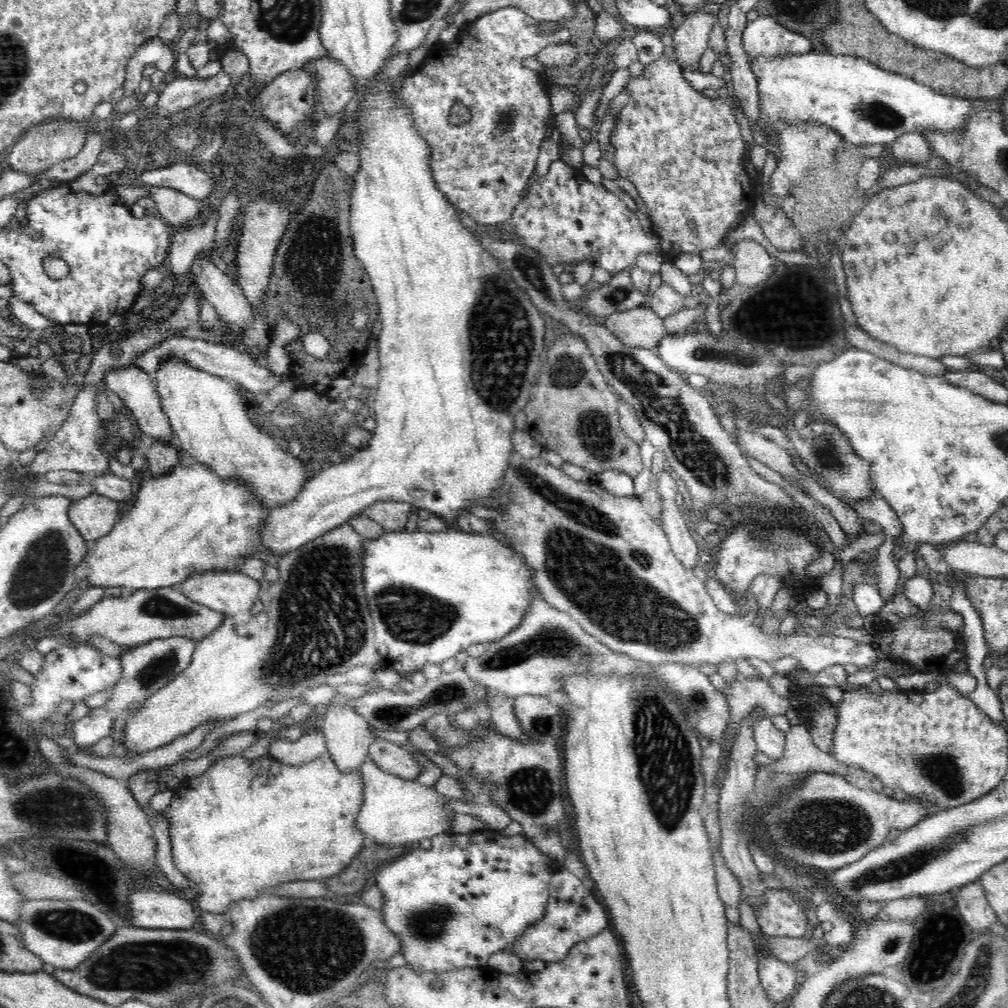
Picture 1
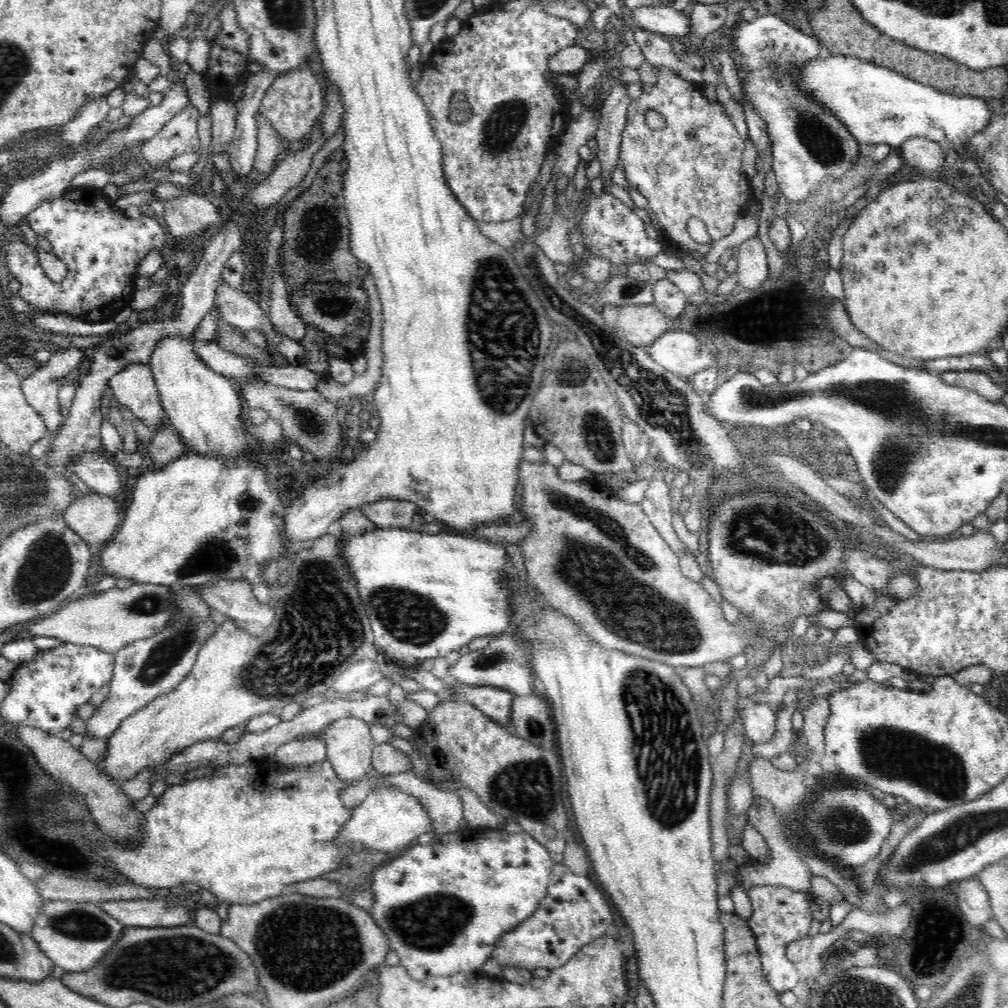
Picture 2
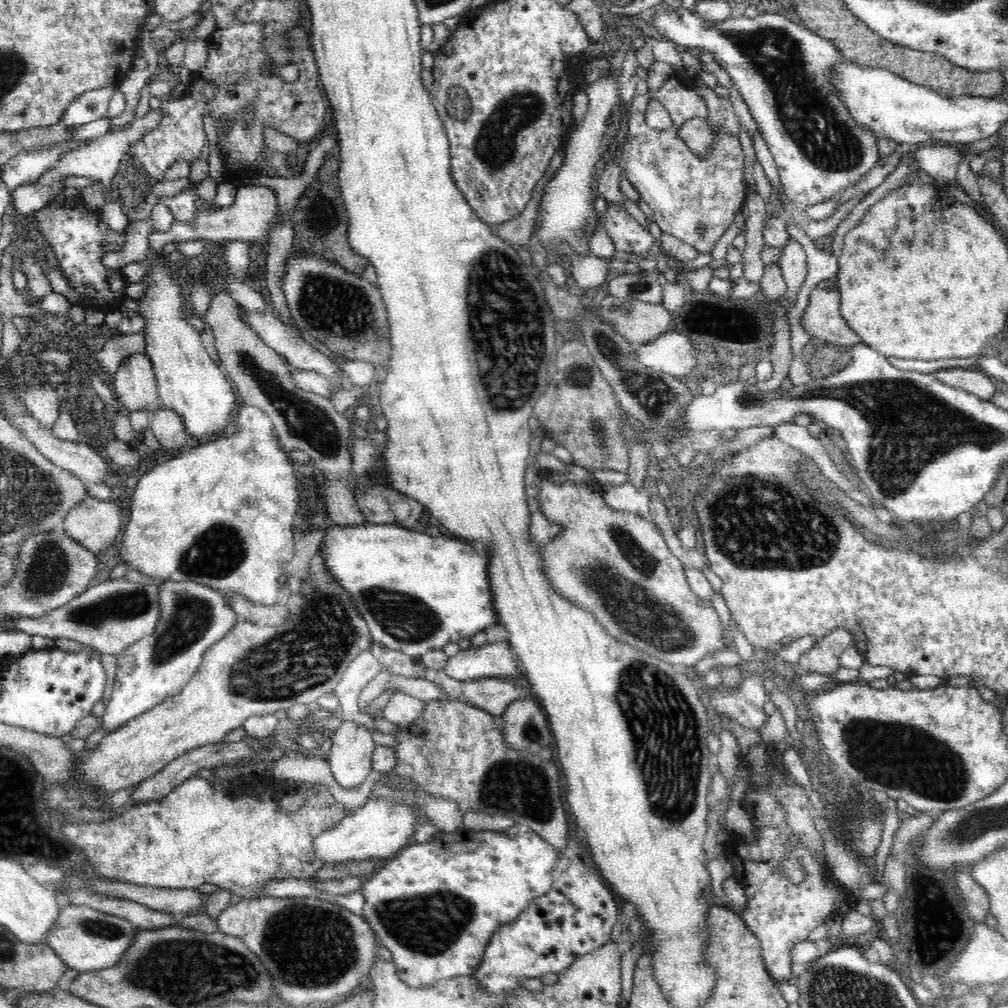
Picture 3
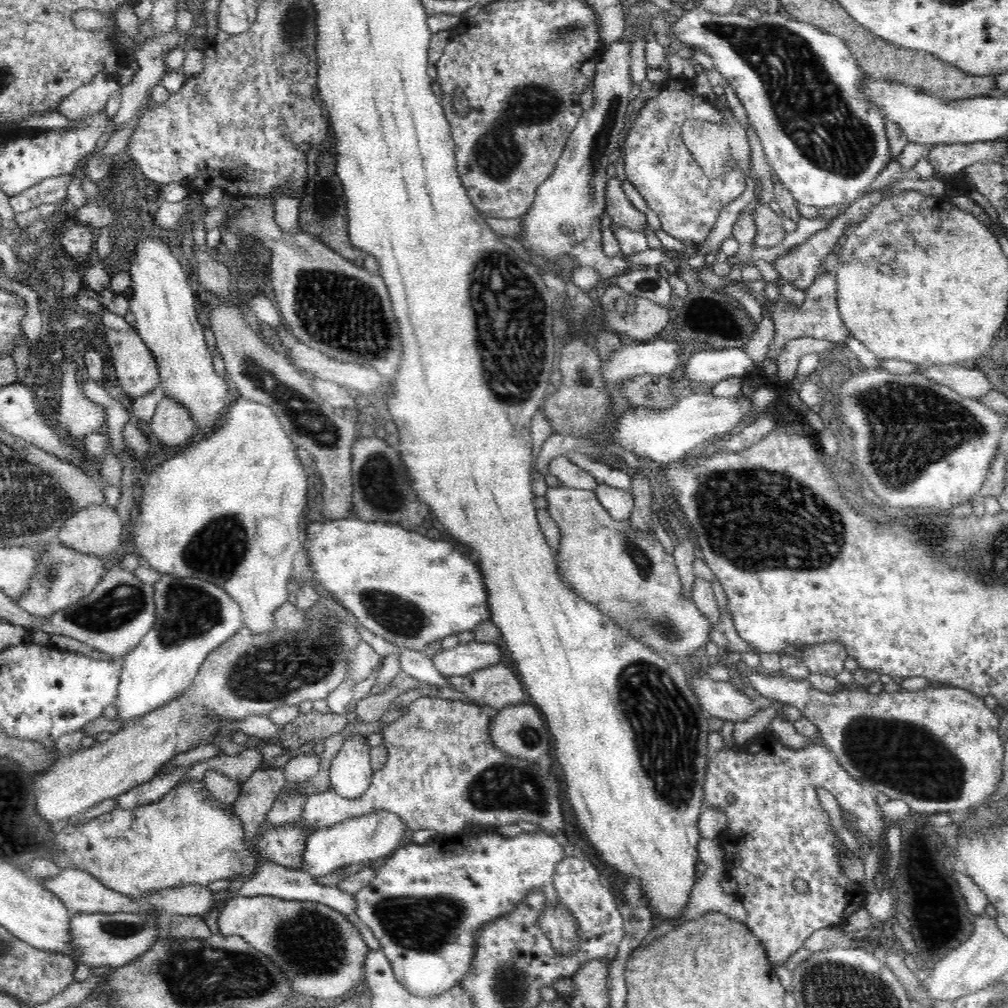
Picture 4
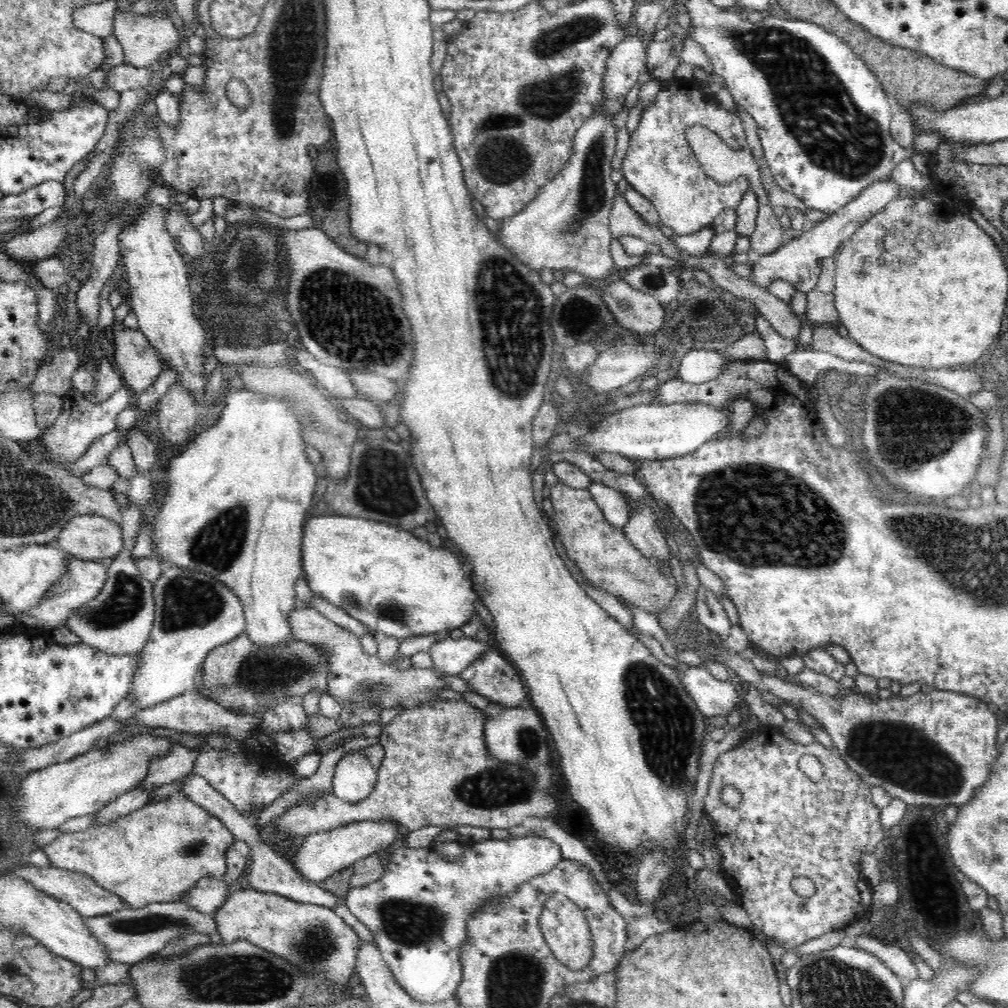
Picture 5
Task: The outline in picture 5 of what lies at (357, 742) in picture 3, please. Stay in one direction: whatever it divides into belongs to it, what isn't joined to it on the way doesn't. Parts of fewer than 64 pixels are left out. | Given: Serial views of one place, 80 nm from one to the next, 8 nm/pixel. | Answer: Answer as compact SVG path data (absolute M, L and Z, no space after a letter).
M362 750L352 751L335 766L334 795L348 804L358 804L373 794L377 781L378 769Z

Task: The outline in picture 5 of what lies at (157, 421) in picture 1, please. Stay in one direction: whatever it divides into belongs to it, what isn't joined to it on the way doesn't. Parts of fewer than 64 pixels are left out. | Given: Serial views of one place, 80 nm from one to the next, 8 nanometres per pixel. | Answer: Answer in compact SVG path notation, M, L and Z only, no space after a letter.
M117 321L111 326L114 329L115 369L129 390L140 394L159 378L162 358L139 328L130 329Z

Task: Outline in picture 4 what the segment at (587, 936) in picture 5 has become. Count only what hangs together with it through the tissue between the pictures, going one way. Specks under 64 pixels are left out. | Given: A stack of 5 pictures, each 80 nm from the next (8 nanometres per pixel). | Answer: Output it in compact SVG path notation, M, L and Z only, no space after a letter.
M468 828L450 836L437 832L428 844L413 843L398 848L377 872L374 883L355 892L355 912L380 941L381 950L391 962L395 977L404 989L426 999L438 997L461 982L469 971L476 946L475 932L496 917L507 915L527 892L536 889L542 889L545 894L545 907L538 917L538 924L555 952L564 956L583 952L578 938L578 921L568 907L560 903L552 882L553 874L564 858L560 841L542 832L522 832L511 838L498 833L487 835Z

